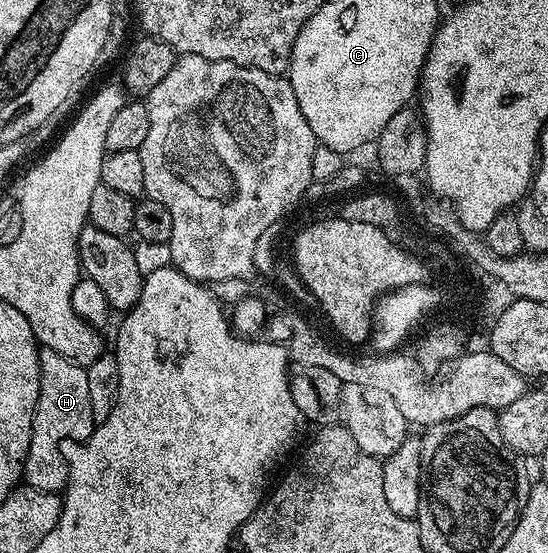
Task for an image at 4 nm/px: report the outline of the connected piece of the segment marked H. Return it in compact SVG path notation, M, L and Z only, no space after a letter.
M39 349L39 397L27 457L23 459L22 479L26 487L56 494L67 487L65 446L88 440L96 421L89 406L89 378L84 365L61 358L57 350Z

